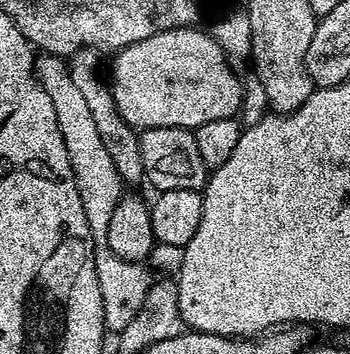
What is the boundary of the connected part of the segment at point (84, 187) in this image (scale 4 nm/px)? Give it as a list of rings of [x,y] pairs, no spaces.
[[[37,55],[36,77],[54,106],[54,114],[58,114],[58,130],[62,130],[62,142],[66,142],[66,154],[74,170],[78,194],[82,198],[82,210],[86,210],[86,222],[96,247],[94,266],[98,274],[98,286],[102,290],[104,327],[109,333],[119,334],[133,321],[138,310],[142,309],[147,292],[154,283],[153,273],[144,264],[118,258],[118,254],[114,254],[106,242],[106,226],[110,226],[110,214],[114,214],[114,206],[118,206],[120,197],[125,195],[126,185],[120,179],[118,170],[114,170],[114,162],[106,146],[102,146],[102,137],[98,135],[85,98],[74,86],[67,59],[63,56]]]

